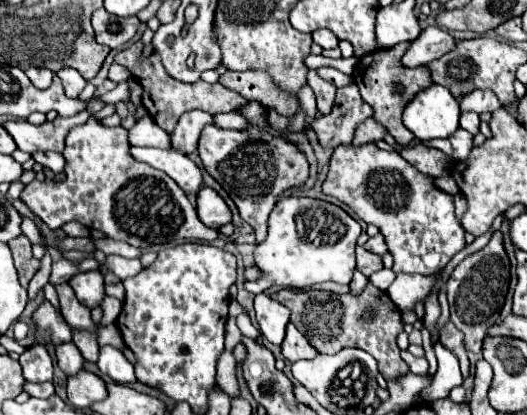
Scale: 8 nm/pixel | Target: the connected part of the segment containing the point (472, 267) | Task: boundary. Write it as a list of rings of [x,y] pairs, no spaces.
[[[494,231],[490,243],[468,255],[450,275],[448,287],[448,303],[450,303],[450,319],[464,333],[464,343],[468,351],[480,353],[483,340],[487,336],[488,327],[492,327],[500,319],[500,311],[504,305],[504,297],[510,285],[510,259],[504,249],[502,231]]]

